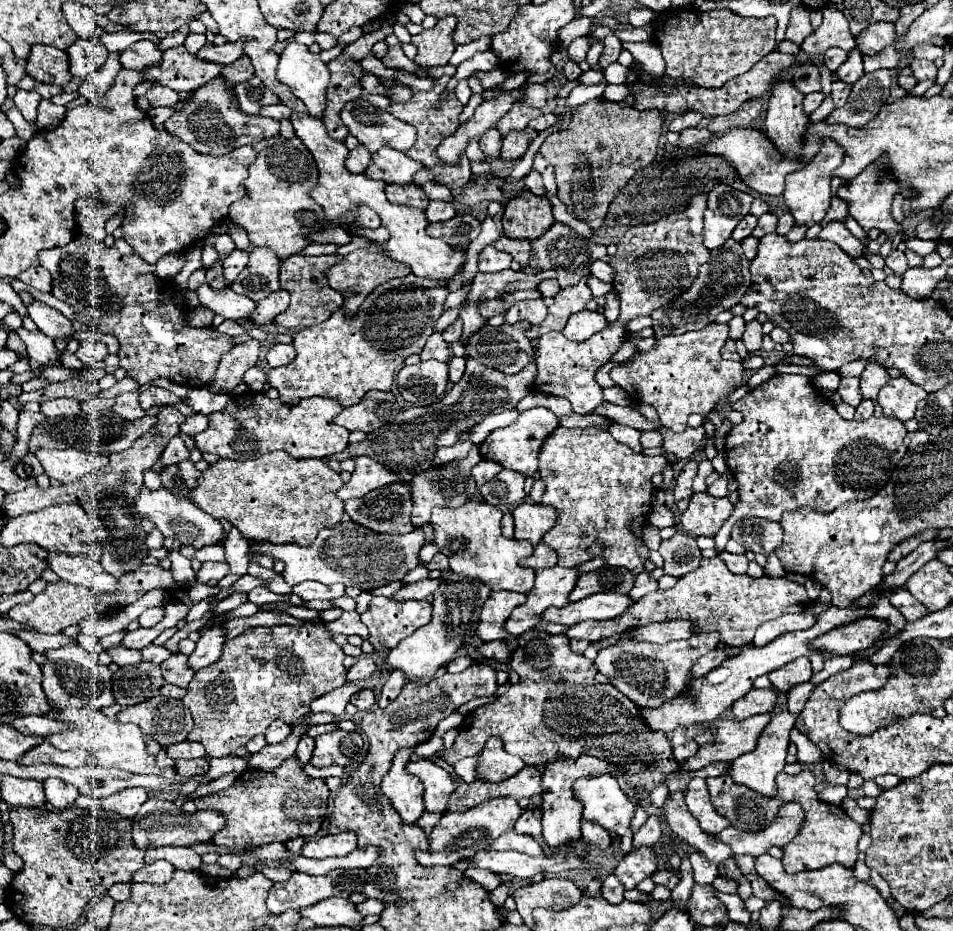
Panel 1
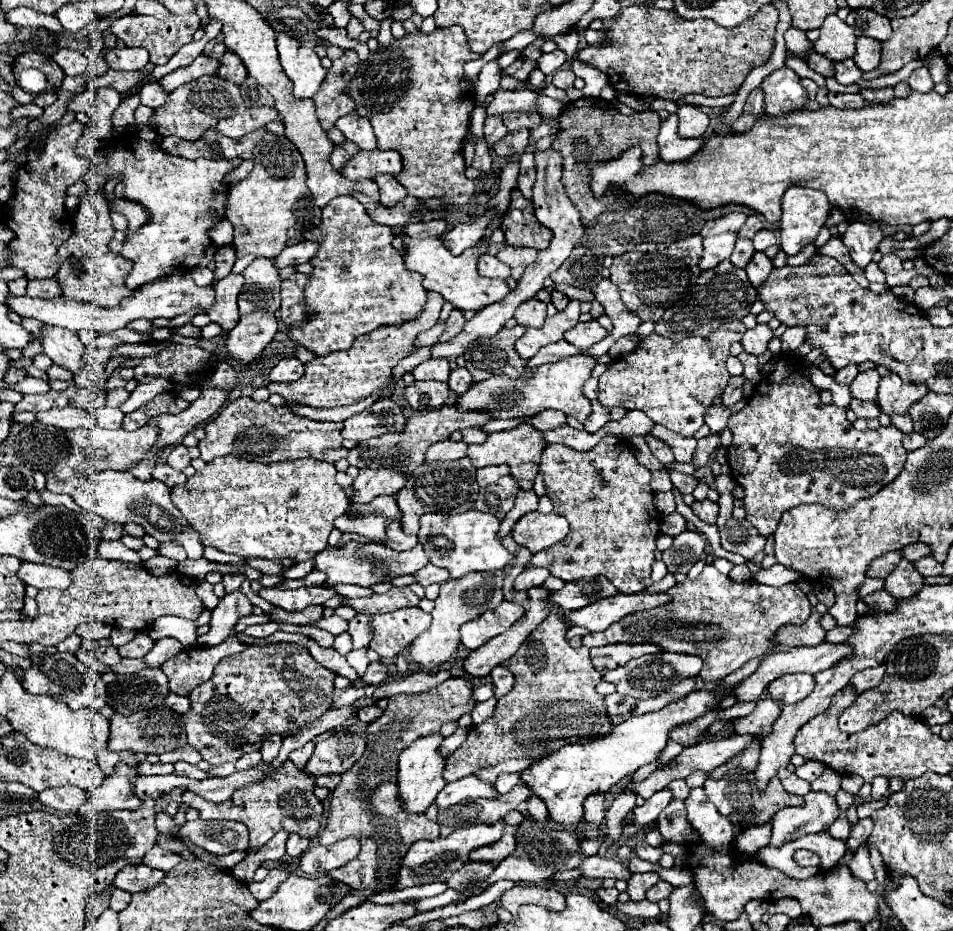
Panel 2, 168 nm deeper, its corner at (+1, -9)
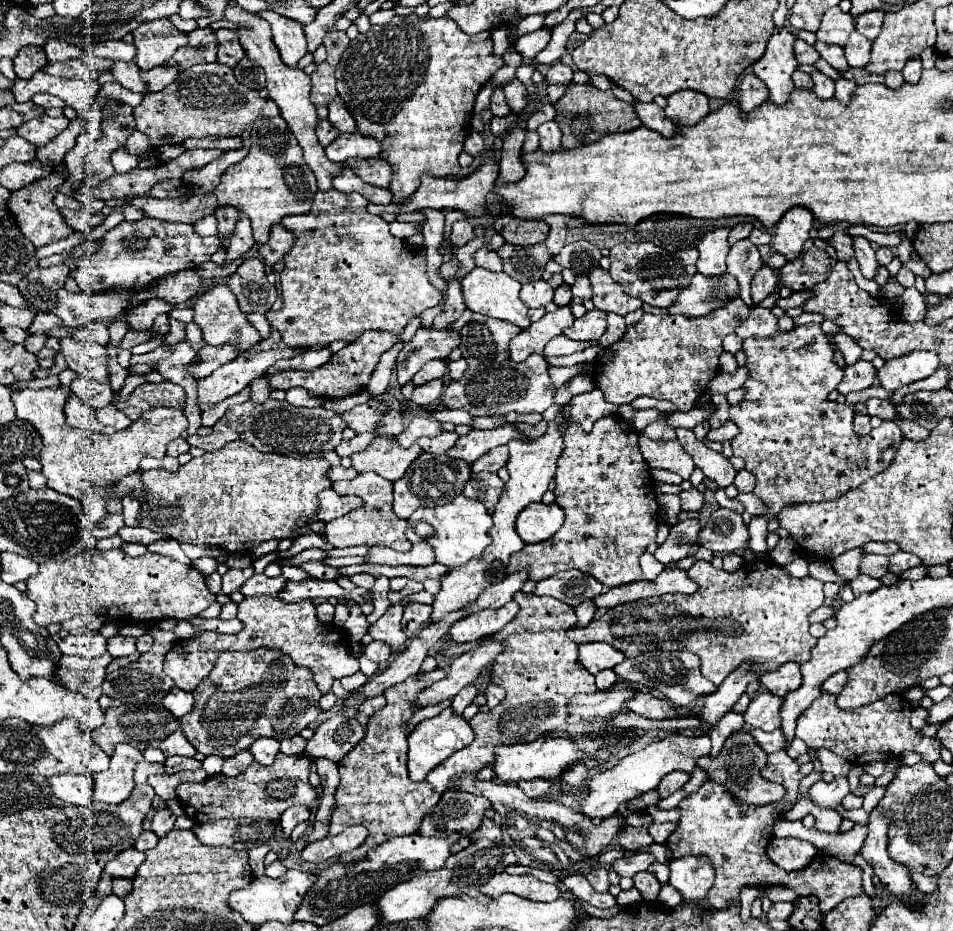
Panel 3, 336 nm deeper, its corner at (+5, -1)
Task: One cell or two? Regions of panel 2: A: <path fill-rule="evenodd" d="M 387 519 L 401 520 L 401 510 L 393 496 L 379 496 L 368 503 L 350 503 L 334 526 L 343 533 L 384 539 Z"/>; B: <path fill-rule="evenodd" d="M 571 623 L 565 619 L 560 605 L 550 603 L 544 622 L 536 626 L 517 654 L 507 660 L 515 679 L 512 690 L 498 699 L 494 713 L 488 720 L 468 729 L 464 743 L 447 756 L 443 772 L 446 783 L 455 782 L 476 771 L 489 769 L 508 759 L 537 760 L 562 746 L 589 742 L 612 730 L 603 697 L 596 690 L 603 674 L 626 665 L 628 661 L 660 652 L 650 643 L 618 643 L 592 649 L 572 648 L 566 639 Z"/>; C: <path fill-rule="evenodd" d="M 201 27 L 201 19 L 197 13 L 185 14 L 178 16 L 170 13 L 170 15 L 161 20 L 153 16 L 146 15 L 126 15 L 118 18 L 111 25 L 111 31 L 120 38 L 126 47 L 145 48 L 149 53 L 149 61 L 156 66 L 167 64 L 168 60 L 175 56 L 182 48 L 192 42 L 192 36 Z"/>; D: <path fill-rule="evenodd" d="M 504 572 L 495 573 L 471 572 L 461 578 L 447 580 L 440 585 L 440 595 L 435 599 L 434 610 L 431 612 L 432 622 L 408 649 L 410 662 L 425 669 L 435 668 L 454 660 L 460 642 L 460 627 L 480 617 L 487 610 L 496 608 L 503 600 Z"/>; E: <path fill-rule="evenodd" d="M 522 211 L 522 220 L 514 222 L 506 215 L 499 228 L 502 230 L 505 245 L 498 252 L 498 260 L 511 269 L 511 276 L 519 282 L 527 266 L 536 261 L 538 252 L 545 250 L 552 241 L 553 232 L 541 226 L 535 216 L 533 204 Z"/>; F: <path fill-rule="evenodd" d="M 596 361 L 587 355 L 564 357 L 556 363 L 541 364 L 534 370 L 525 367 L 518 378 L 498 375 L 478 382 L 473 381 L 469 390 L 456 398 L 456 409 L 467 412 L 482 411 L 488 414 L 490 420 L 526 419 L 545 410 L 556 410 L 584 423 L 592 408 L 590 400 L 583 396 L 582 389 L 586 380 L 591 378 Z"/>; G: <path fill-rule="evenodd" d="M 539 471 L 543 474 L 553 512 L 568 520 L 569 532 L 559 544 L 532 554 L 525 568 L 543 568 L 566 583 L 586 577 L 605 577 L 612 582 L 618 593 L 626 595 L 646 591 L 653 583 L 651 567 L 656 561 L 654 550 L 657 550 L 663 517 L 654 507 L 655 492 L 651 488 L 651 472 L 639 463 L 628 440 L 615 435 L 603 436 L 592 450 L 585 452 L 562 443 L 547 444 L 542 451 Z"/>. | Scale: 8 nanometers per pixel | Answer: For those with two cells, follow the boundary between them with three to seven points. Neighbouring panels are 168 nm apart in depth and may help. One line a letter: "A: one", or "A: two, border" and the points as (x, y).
A: one
B: two, border (589, 649), (591, 664), (602, 675)
C: one
D: one
E: two, border (505, 244), (517, 247), (531, 247), (539, 250)
F: one
G: one

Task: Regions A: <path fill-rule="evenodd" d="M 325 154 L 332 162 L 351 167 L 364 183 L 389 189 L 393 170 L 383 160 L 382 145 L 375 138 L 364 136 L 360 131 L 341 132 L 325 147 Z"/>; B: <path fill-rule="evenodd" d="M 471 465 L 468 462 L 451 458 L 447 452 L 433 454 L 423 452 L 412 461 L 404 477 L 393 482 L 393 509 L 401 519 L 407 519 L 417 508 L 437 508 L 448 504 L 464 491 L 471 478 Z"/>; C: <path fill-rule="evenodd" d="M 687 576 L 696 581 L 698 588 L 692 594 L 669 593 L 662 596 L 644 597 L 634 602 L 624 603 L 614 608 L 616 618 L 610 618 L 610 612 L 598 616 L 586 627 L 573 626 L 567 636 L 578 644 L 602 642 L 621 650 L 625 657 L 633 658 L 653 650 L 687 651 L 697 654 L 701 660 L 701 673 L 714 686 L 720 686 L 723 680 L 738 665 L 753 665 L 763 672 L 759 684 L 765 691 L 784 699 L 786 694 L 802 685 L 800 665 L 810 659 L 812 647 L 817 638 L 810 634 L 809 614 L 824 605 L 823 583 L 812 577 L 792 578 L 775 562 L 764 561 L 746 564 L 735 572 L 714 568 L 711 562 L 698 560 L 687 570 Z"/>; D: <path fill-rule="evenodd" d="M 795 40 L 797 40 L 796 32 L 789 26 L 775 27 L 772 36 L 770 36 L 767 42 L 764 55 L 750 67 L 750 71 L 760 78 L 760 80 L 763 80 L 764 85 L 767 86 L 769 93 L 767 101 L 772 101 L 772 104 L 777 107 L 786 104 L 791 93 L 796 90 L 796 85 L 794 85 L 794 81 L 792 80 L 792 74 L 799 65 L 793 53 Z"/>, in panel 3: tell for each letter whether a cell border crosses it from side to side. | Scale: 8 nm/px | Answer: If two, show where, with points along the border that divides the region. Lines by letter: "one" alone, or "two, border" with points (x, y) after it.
A: two, border (382, 159), (364, 159), (353, 156), (344, 162)
B: one
C: two, border (799, 665), (795, 661), (787, 661), (770, 672), (763, 672)
D: one

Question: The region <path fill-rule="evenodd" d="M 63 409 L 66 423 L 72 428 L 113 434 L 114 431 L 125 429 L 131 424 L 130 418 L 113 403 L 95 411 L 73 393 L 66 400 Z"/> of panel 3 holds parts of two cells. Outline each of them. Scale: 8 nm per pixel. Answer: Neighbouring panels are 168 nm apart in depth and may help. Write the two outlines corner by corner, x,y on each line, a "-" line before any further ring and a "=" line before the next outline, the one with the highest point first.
73,393
64,404
64,414
66,414
66,423
72,428
91,430
96,433
113,434
115,428
110,425
102,425
97,419
96,411
87,406
80,398
=
113,403
103,406
96,410
97,419
102,425
110,425
115,428
115,431
125,429
131,424
130,418
120,411

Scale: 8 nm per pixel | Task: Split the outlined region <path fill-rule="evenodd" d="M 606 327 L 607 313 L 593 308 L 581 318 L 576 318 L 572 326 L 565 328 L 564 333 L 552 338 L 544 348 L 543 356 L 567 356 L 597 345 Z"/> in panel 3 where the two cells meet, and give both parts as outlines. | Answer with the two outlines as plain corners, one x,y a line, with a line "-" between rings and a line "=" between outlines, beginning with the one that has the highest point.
593,308
587,311
581,318
576,318
572,326
565,328
564,335
569,340
598,341
606,332
607,313
=
564,333
559,334
555,338
552,338
544,348
543,356
545,358
556,357
556,356
567,356
578,352
579,350
586,350
590,346
599,344
598,341
576,341
569,340

